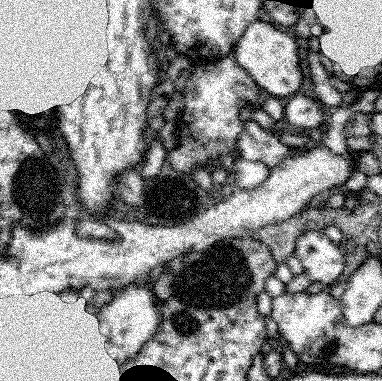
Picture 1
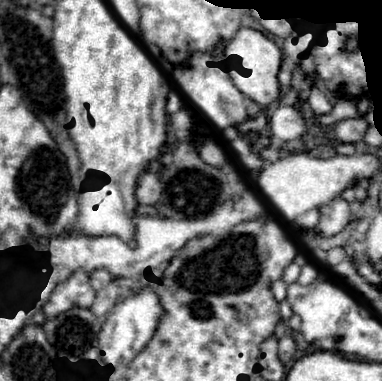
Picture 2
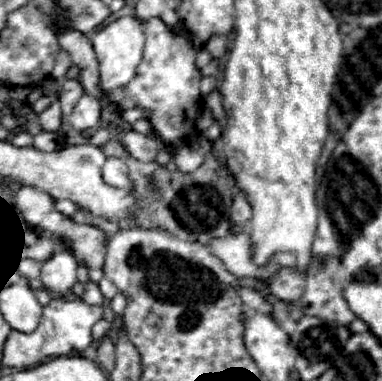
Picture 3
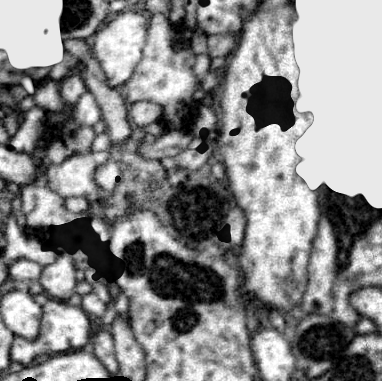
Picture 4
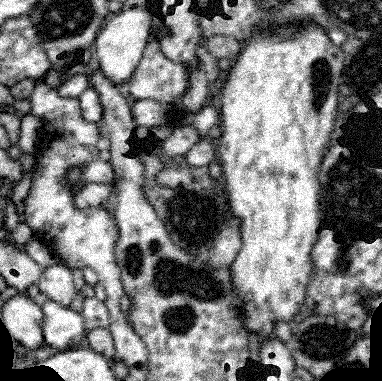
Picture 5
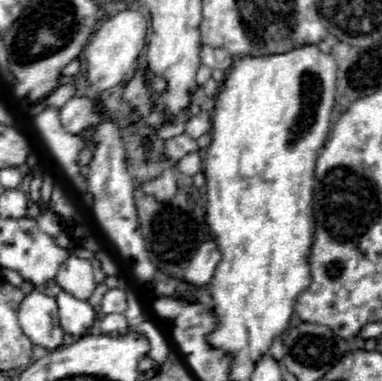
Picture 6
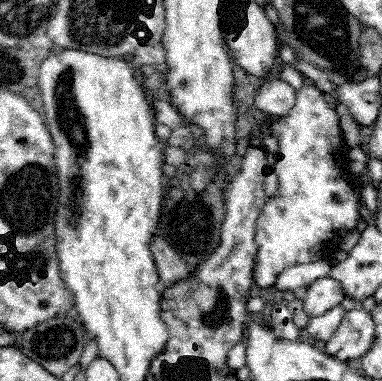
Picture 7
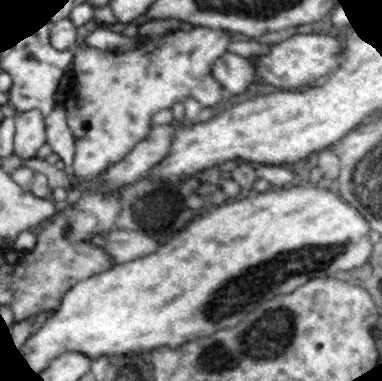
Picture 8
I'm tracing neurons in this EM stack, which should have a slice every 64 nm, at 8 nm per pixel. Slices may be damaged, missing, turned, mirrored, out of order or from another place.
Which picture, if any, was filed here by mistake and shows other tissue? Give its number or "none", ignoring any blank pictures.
none

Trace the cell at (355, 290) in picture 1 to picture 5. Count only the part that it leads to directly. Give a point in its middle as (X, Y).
(22, 319)

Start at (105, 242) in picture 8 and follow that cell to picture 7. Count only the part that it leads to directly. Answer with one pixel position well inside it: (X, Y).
(171, 269)

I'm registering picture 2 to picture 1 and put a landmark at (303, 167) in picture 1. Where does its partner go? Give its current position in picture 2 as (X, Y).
(288, 180)

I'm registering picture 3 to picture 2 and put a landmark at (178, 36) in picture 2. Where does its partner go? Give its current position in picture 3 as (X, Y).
(193, 27)

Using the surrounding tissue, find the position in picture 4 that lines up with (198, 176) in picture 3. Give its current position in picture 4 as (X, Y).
(198, 176)

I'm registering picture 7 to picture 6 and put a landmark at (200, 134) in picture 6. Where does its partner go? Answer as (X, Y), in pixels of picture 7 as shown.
(169, 126)

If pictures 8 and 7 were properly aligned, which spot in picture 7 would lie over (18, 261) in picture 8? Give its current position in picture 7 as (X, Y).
(218, 375)

